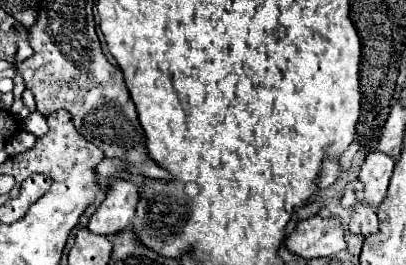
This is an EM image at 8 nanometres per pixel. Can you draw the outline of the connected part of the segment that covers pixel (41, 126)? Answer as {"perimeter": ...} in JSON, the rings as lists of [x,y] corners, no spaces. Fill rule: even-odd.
{"perimeter":[[[37,111],[35,113],[29,113],[29,117],[25,117],[21,123],[23,123],[23,131],[33,133],[35,137],[43,137],[49,131],[47,119],[43,115],[39,115]]]}

